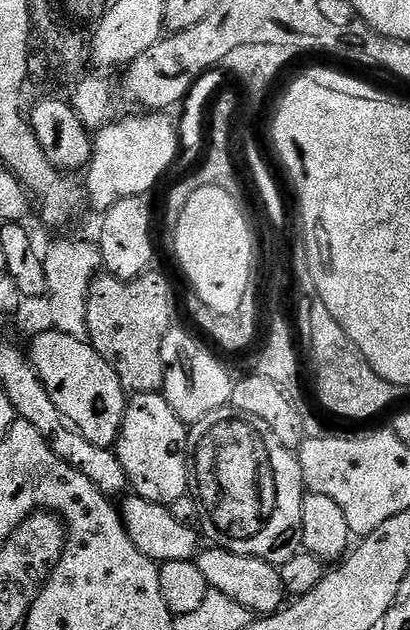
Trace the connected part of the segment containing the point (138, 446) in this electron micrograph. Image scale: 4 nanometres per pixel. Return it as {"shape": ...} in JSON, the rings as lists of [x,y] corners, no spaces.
{"shape":[[[153,391],[143,395],[129,396],[122,428],[118,434],[116,454],[124,467],[129,490],[153,503],[169,505],[176,497],[184,497],[192,487],[192,472],[188,454],[188,427],[176,417],[172,405],[168,405],[165,395]]]}

